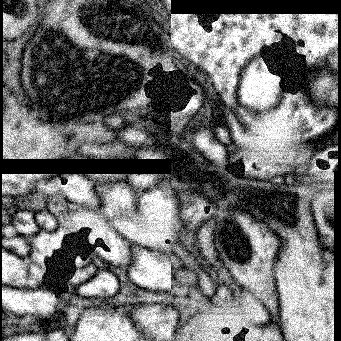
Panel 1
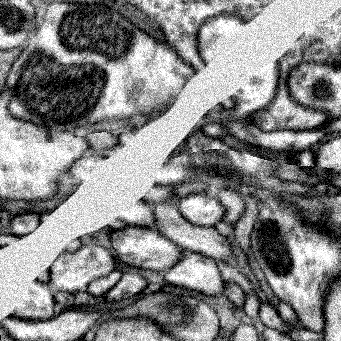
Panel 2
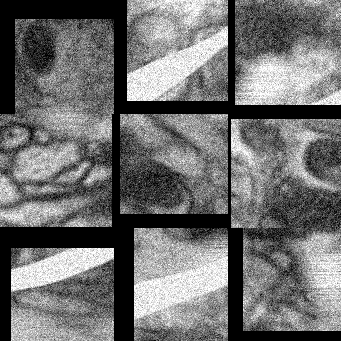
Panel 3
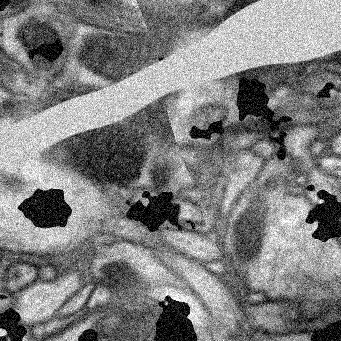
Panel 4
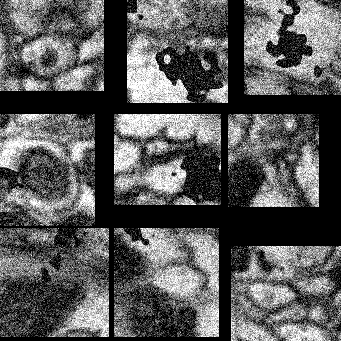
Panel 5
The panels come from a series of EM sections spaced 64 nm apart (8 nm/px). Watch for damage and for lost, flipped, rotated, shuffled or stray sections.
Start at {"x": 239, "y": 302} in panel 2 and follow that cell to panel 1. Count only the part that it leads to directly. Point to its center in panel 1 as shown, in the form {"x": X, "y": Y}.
{"x": 187, "y": 277}

